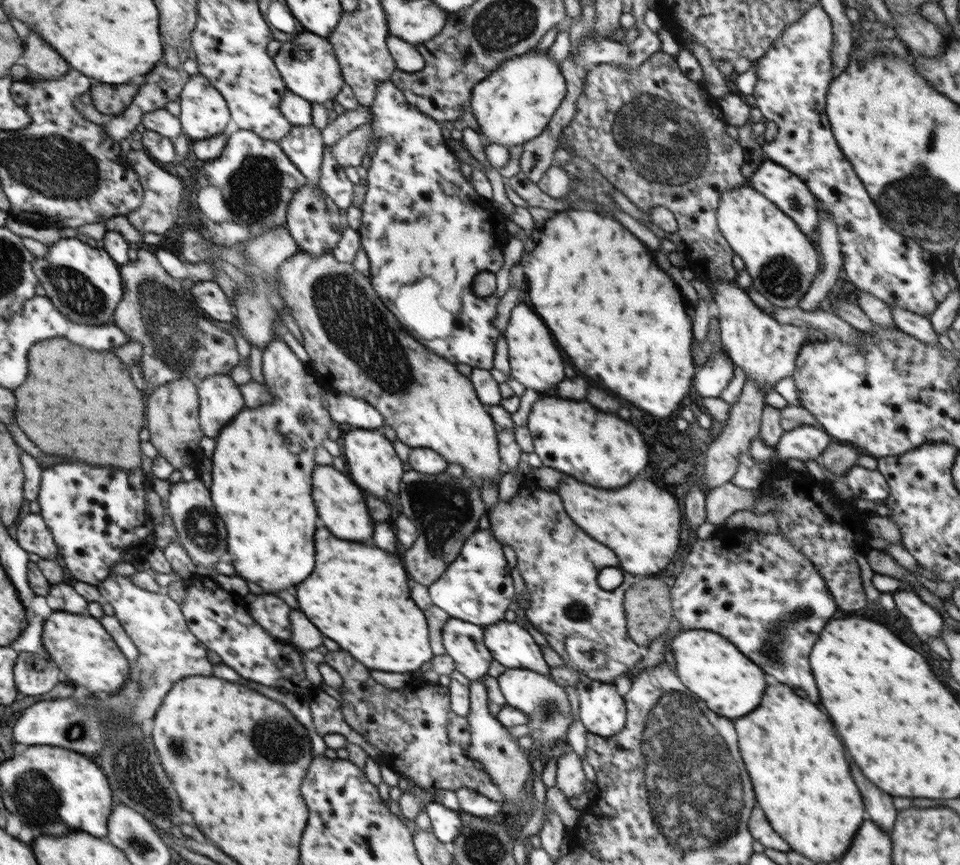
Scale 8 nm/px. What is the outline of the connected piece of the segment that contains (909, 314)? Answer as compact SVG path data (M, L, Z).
M892 307L891 313L895 326L904 334L929 345L938 343L939 336L934 332L929 317L898 307Z

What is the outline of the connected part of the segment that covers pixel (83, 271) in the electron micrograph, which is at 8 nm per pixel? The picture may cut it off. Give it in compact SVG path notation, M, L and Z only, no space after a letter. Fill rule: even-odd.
M61 238L48 246L44 258L34 260L34 276L46 291L46 296L68 318L78 324L112 325L116 305L122 300L122 280L115 260L100 246L92 248L76 238Z

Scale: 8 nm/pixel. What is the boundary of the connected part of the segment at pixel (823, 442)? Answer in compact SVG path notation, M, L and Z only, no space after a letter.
M802 425L785 431L775 446L775 451L781 465L789 458L802 461L819 460L830 442L830 435L819 426Z

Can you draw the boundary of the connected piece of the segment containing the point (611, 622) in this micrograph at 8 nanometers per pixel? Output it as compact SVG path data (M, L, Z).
M525 477L520 486L520 490L507 501L501 499L486 512L489 518L491 533L500 544L508 544L516 553L517 568L529 590L531 602L525 610L527 620L543 634L552 647L563 659L566 665L572 666L565 651L564 642L568 636L578 635L604 644L604 652L608 656L608 661L604 669L598 669L590 673L593 679L604 683L614 683L617 678L624 676L641 658L640 648L629 637L627 631L627 620L625 617L624 595L628 588L636 582L636 576L624 574L624 582L616 590L602 590L598 578L598 572L606 566L616 566L620 568L620 562L616 554L590 538L582 528L578 528L570 516L566 514L560 496L556 490L546 490L538 486L532 478Z

